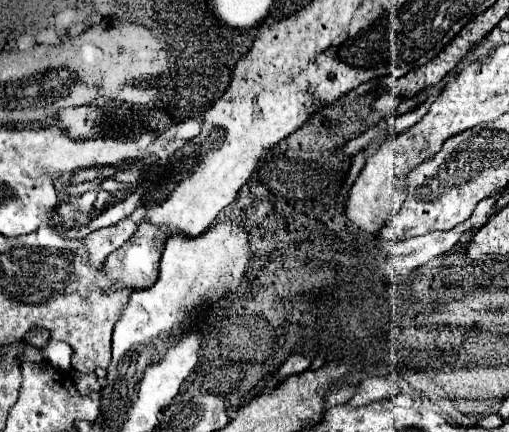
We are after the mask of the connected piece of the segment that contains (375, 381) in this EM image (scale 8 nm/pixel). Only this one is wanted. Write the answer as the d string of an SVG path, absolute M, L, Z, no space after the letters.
M366 378L358 384L350 404L364 406L370 402L378 402L382 398L394 398L396 394L398 394L398 388L390 378Z

